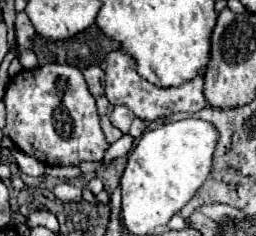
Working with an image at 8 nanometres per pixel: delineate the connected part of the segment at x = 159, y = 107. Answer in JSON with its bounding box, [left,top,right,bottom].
[106,50,206,122]

